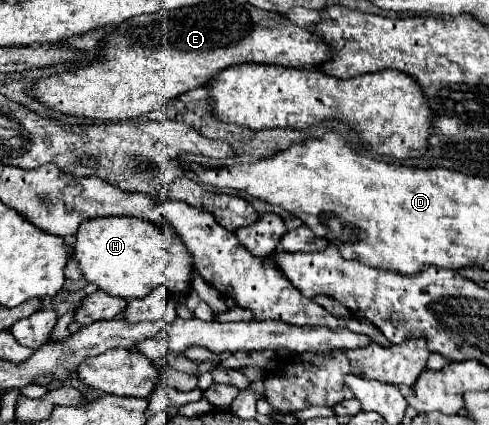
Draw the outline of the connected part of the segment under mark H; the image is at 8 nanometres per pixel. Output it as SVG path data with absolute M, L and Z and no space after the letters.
M93 219L79 227L73 257L85 279L113 297L141 299L155 287L165 287L173 297L191 293L193 259L171 227L159 227L143 219Z

